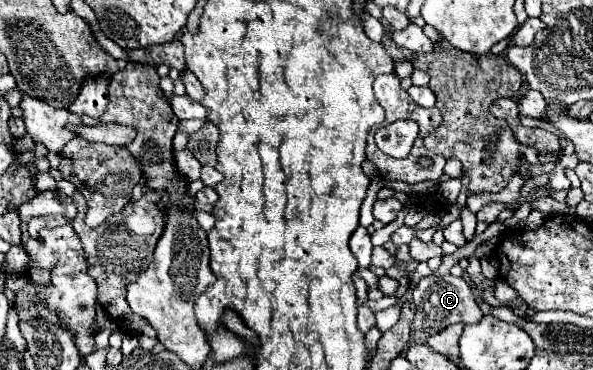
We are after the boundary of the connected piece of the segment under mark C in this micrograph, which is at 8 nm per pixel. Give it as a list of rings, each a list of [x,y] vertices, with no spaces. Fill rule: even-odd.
[[[453,275],[423,277],[413,289],[413,303],[417,305],[417,313],[415,313],[415,319],[411,325],[411,335],[419,343],[425,343],[431,335],[443,331],[449,325],[455,325],[455,323],[475,325],[483,317],[477,301],[473,297],[473,289],[467,285],[465,279],[453,277]]]

